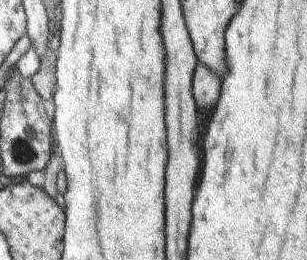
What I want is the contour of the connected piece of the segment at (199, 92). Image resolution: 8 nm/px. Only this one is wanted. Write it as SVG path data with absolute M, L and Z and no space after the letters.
M196 64L192 78L192 98L196 102L196 108L214 108L220 100L220 88L222 80L204 64Z

